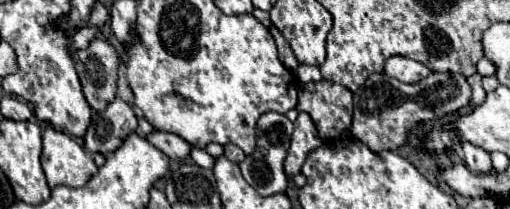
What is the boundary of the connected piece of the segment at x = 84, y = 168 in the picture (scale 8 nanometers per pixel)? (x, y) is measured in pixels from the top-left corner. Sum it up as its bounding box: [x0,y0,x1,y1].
[40,128,98,188]

